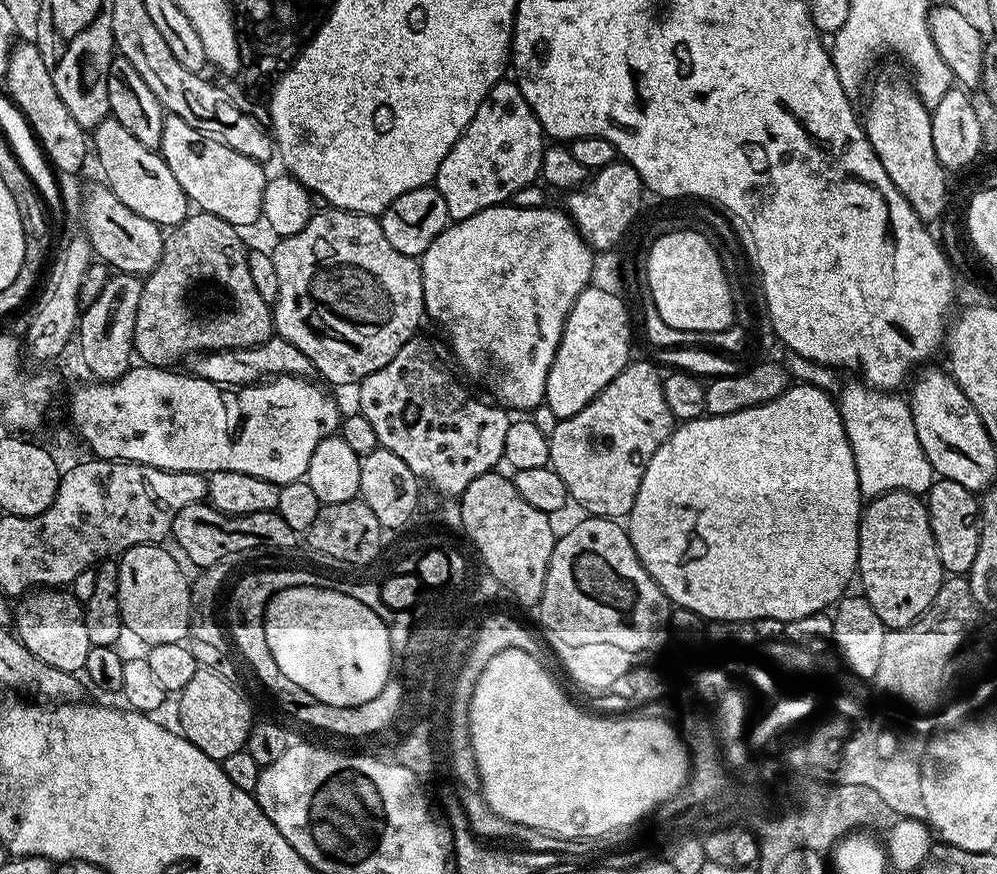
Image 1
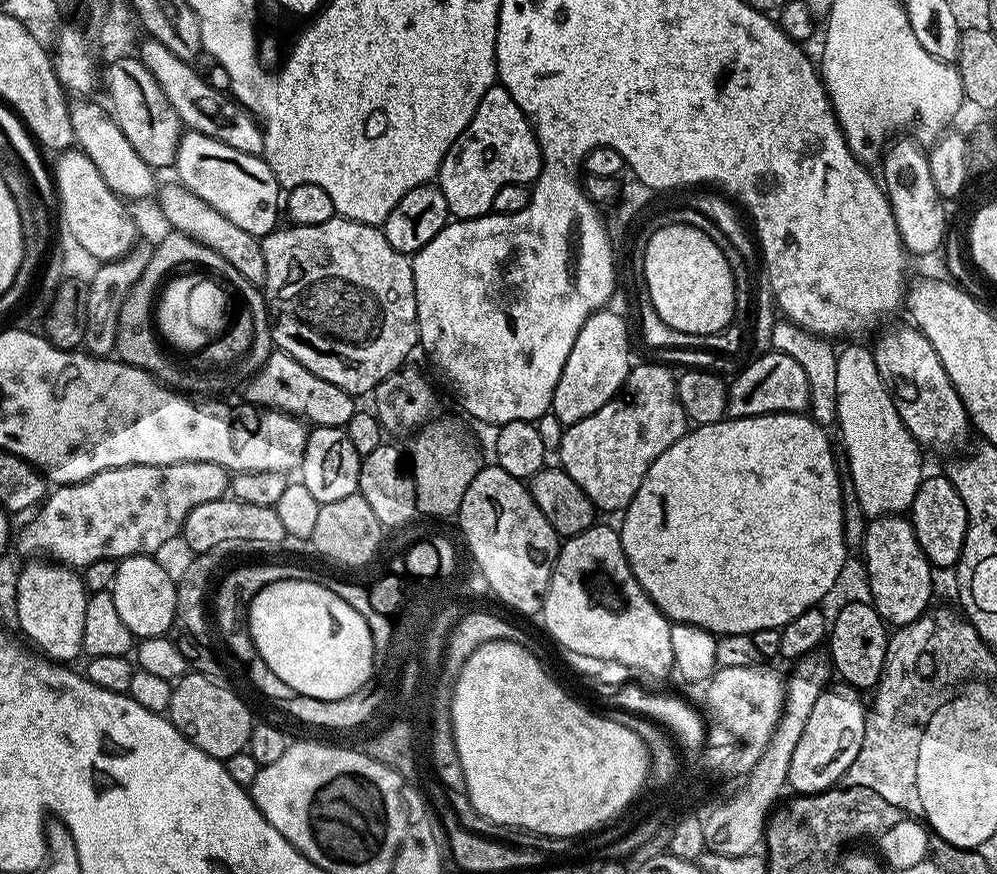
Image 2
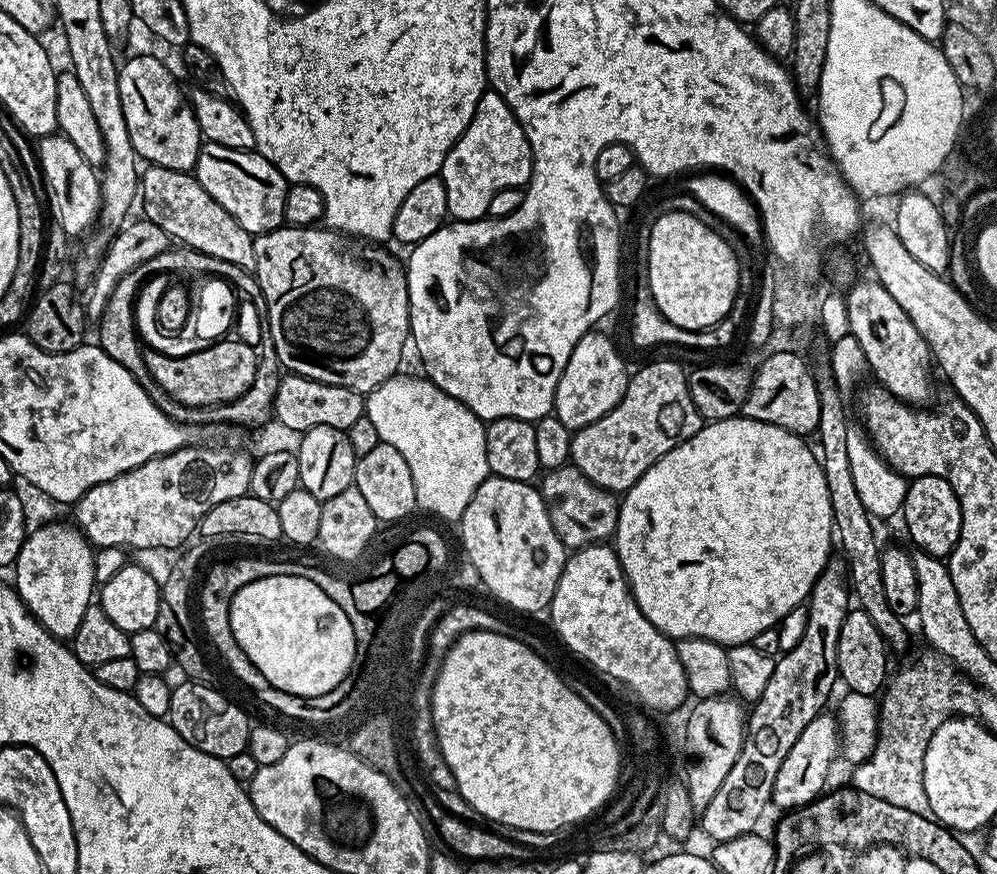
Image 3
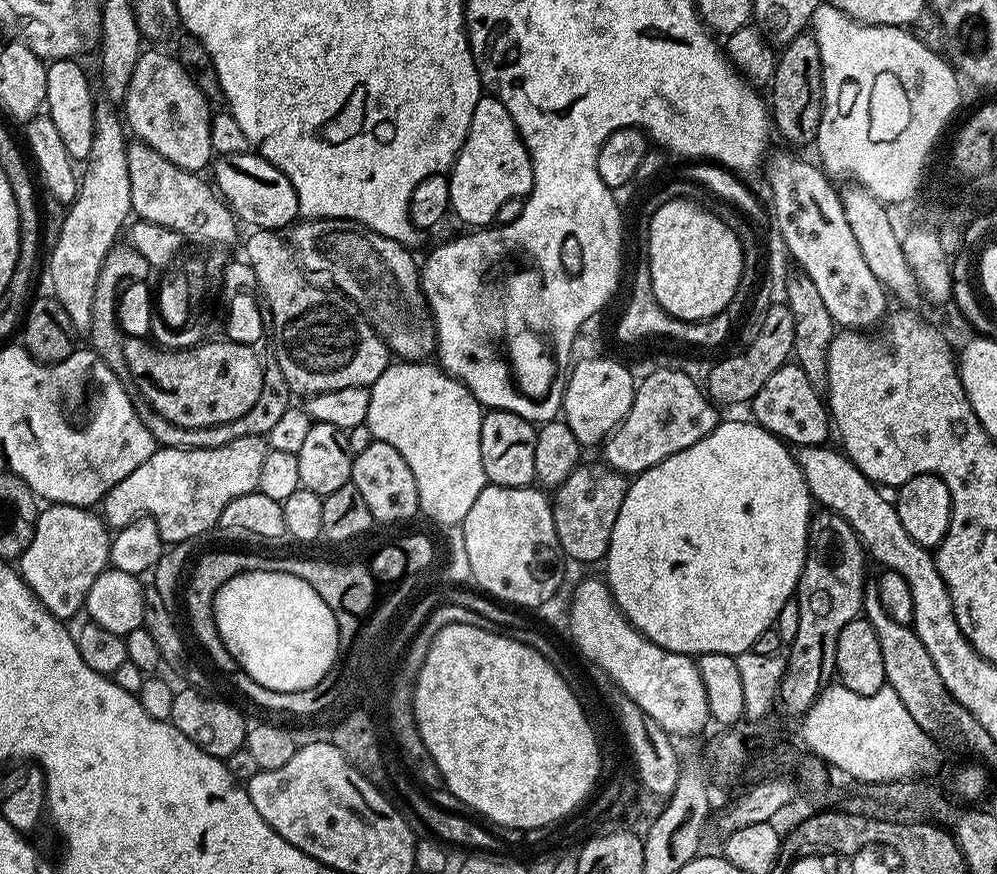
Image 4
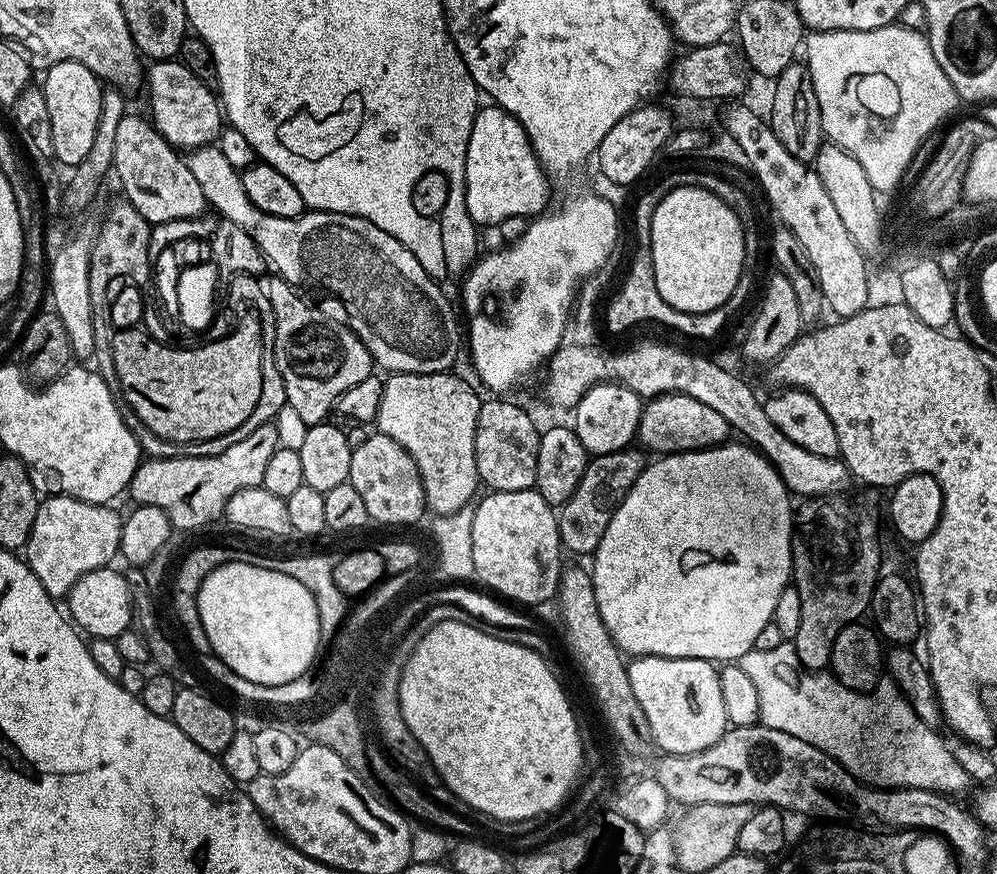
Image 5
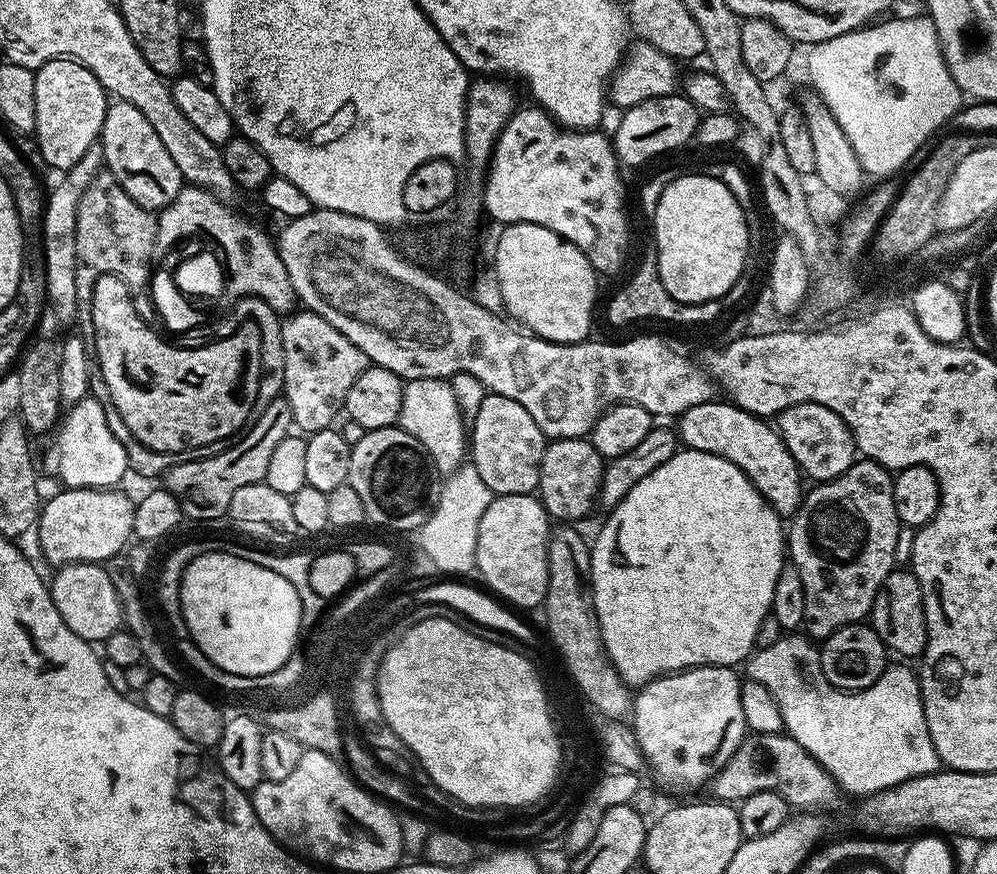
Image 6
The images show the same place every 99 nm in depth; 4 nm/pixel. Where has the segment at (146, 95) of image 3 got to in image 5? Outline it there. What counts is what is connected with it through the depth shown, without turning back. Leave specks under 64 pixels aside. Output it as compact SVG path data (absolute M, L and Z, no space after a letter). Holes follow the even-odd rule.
M179 59L157 60L146 72L148 108L152 125L177 150L191 150L211 145L219 137L222 127L222 104L217 93L202 86L194 74Z

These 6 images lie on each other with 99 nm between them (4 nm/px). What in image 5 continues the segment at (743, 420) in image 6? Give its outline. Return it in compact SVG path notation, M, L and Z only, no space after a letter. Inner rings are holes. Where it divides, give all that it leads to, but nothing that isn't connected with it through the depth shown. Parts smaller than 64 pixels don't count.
M670 392L663 396L653 396L645 403L640 422L636 425L636 436L645 444L645 449L653 448L656 454L671 454L715 448L729 439L730 429L726 418L722 418L718 410L710 410L706 402Z

